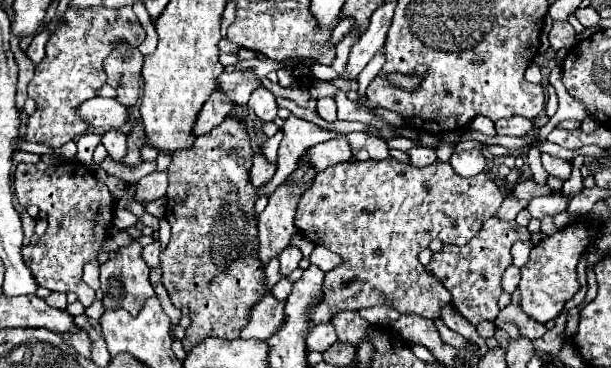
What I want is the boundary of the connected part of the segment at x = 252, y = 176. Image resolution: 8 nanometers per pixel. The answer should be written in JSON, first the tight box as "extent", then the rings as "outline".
{"extent":[249,152,277,188],"outline":[[[257,152],[253,156],[253,166],[251,166],[251,172],[249,172],[249,180],[251,180],[251,184],[255,188],[259,188],[259,186],[267,184],[273,178],[275,170],[277,170],[277,166],[271,164],[271,162],[267,162],[267,158]]]}

